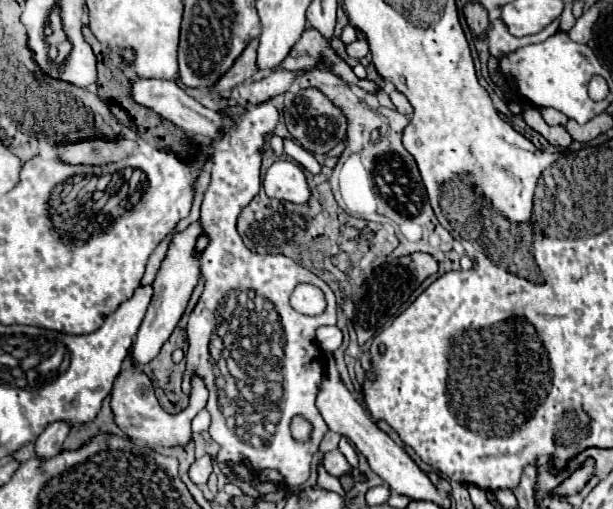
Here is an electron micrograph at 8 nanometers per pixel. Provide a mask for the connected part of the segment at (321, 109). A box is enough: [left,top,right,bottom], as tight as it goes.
[282,87,346,153]

